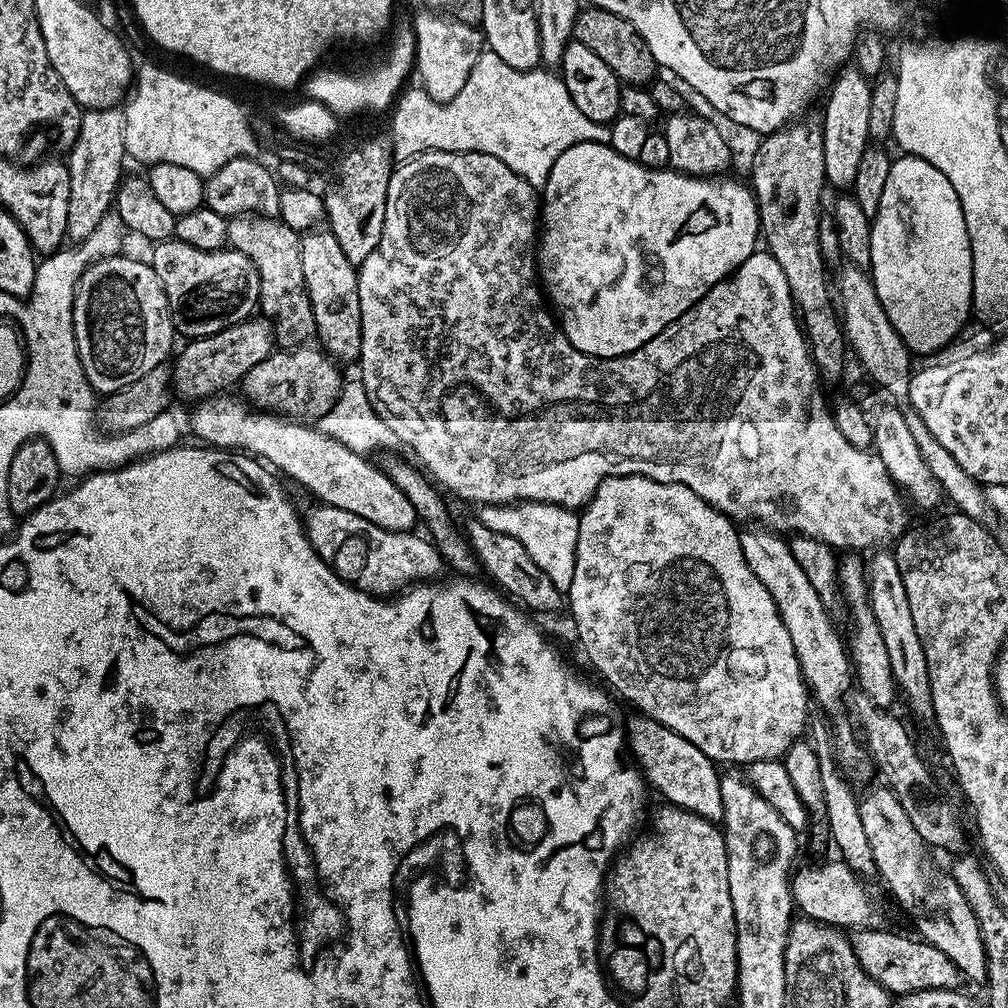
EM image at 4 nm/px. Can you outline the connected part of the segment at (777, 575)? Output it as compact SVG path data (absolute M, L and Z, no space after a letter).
M748 526L740 532L742 554L746 558L746 566L754 570L754 578L766 586L766 594L774 602L782 622L786 626L786 634L790 634L790 642L794 642L794 654L798 658L800 672L811 699L816 700L828 712L836 712L845 707L849 695L850 684L850 652L840 641L840 636L832 626L830 614L822 606L818 592L810 586L810 578L802 566L794 559L791 543L781 533L773 532L763 526Z

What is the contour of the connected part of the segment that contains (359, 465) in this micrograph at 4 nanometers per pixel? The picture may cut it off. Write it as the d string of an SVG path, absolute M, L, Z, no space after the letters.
M221 394L210 396L199 401L196 409L190 412L190 432L197 436L197 441L214 448L225 450L243 450L261 461L267 462L277 473L285 472L292 480L297 480L308 492L313 492L319 503L329 504L338 510L350 510L350 514L358 514L358 518L366 518L366 522L374 522L391 532L410 532L418 524L418 517L410 498L394 486L394 482L384 473L383 467L371 464L367 455L350 450L342 442L330 438L330 434L322 434L319 427L308 422L281 418L271 412L250 410L239 395Z

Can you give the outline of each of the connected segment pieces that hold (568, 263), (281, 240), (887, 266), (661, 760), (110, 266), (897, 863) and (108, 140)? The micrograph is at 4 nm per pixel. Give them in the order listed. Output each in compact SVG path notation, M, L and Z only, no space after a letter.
M578 142L558 154L558 162L554 162L542 189L542 239L538 244L538 276L558 317L560 329L575 348L582 350L582 354L598 356L602 360L629 356L655 338L663 328L673 324L679 316L686 314L686 310L693 308L715 284L727 280L738 266L742 266L742 262L746 262L746 258L750 258L752 252L757 251L762 236L760 211L756 209L756 198L751 187L747 183L739 184L736 180L720 179L724 178L689 176L671 166L647 168L639 159L615 152L611 143Z
M247 212L228 220L228 244L238 249L254 266L258 266L260 279L259 311L274 325L274 340L285 349L304 346L316 336L314 310L306 290L306 277L302 275L301 233L286 226L275 216L258 216Z
M897 155L890 166L890 174L886 174L886 186L882 189L882 200L878 202L876 215L871 217L869 236L872 284L909 353L936 352L946 347L959 334L968 316L970 320L972 312L970 238L958 194L954 194L950 178L922 158Z
M636 714L629 724L627 721L626 744L630 749L631 759L642 769L645 781L651 787L653 784L668 799L665 801L669 805L686 808L713 822L723 821L721 773L716 772L717 765L709 756L702 754L702 750L698 750L694 742L686 742L682 734L662 726L649 716Z
M127 254L106 257L89 263L76 286L76 297L72 303L72 321L80 361L88 383L100 394L111 394L138 382L142 374L150 374L154 366L167 361L172 348L172 314L168 310L168 299L154 274L151 263L131 260Z
M887 786L872 788L859 797L862 827L870 838L870 850L874 854L875 873L884 879L892 896L912 915L921 937L933 944L960 971L961 977L983 981L988 975L988 963L984 943L980 937L970 902L958 890L954 878L939 868L928 857L930 848L919 837L906 810L894 792Z
M119 107L94 108L85 111L80 117L80 133L66 156L70 174L70 202L66 214L69 241L86 240L97 229L103 216L113 211L116 190L125 171L124 130L124 112Z

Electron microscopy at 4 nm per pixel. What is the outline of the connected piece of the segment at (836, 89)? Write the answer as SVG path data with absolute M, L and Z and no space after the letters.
M844 66L835 73L836 81L828 92L828 101L824 104L824 178L836 190L851 189L854 174L858 172L858 161L865 149L870 146L870 80L861 74L855 66Z

